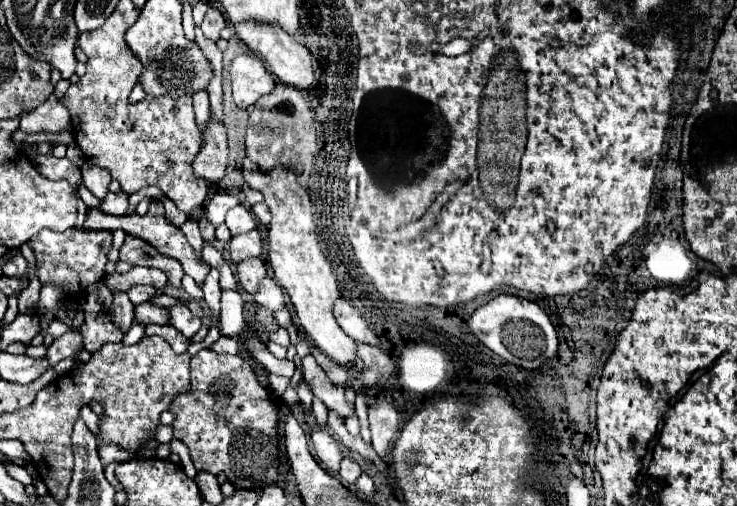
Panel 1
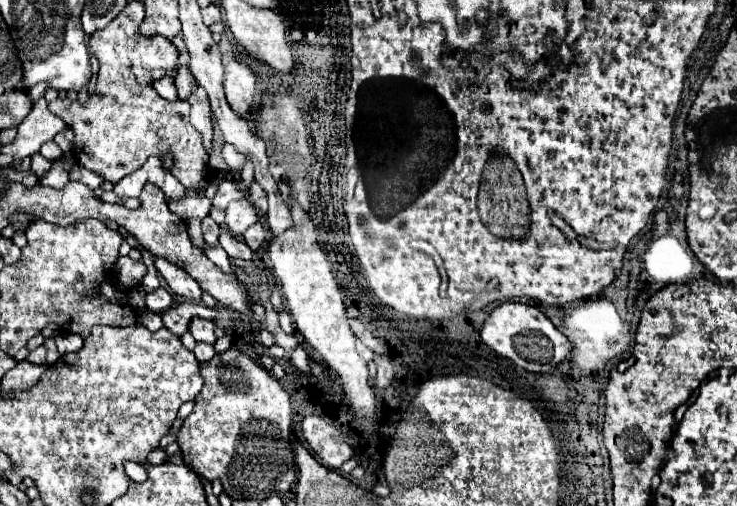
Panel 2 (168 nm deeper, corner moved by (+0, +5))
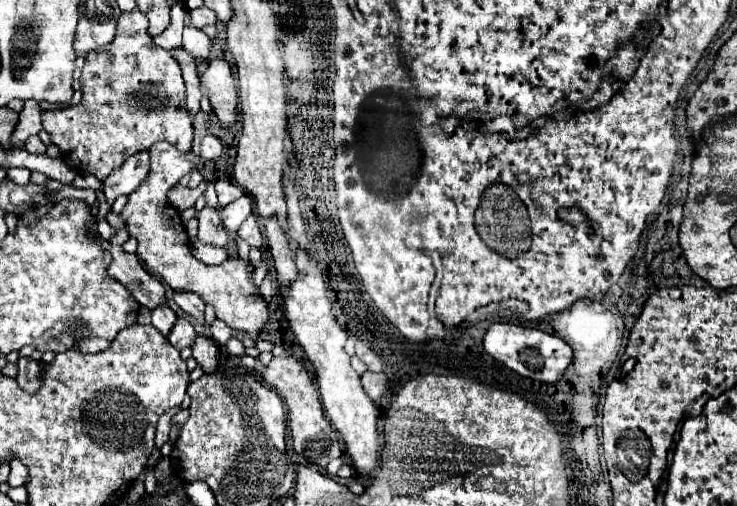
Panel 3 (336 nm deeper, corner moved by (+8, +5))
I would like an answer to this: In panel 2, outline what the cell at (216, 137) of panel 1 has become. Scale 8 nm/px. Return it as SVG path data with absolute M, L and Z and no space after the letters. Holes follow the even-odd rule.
M196 87L196 91L190 95L188 101L192 105L190 123L202 133L206 153L212 153L212 111L206 99L206 91L202 87Z

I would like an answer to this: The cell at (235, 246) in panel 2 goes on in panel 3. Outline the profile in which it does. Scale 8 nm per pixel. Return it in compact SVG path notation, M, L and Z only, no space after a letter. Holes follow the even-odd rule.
M204 207L202 211L198 211L198 239L208 243L208 245L216 245L216 247L226 247L228 243L228 233L224 231L222 219L218 209L212 207Z

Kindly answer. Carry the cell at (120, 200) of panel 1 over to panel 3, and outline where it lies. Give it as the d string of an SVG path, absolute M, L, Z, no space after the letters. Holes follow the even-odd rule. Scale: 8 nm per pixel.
M142 151L138 155L130 155L118 171L112 171L108 179L104 181L104 197L106 203L112 205L120 195L130 195L136 191L142 181L148 177L148 151Z

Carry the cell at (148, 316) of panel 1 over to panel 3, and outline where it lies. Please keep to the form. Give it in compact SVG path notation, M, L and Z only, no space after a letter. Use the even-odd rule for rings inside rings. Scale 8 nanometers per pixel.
M178 319L172 333L168 335L168 341L180 351L184 347L192 347L196 339L196 331L188 319Z

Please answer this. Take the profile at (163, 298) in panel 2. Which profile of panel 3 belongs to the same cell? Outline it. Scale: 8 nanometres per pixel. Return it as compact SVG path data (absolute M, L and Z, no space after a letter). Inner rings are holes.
M162 305L152 311L152 325L166 337L170 333L170 327L174 327L176 315L168 305Z

